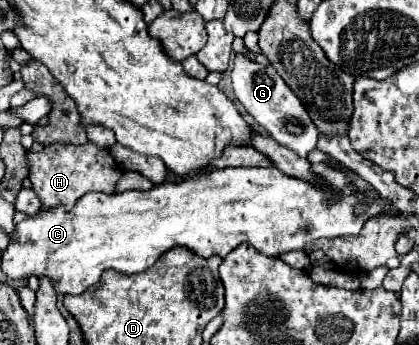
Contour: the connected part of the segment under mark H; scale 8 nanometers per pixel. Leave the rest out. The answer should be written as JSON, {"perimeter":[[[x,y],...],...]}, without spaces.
{"perimeter":[[[56,142],[50,146],[44,146],[42,152],[28,152],[28,162],[30,162],[30,182],[32,190],[38,194],[42,202],[42,210],[50,210],[56,206],[64,206],[66,212],[74,208],[78,198],[82,198],[86,192],[98,190],[106,194],[116,192],[116,182],[124,174],[122,166],[112,158],[110,150],[100,148],[92,142],[86,144],[64,144]]]}

